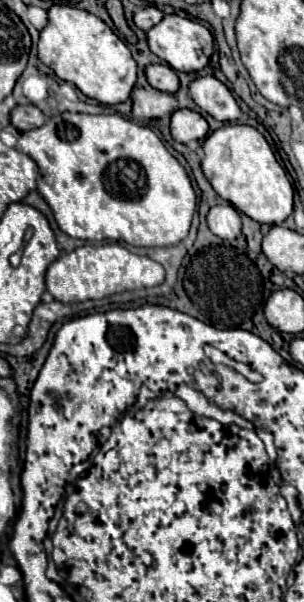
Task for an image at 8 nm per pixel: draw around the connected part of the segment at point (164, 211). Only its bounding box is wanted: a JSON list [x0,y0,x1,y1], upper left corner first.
[16,112,196,246]

